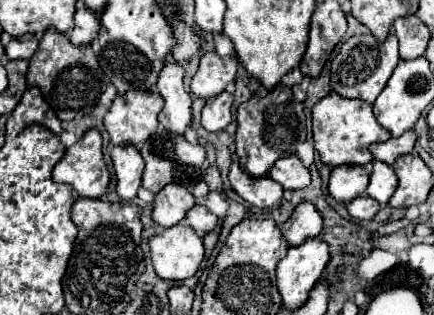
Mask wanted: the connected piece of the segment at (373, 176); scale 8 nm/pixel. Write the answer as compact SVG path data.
M374 160L372 162L372 172L370 172L370 184L366 188L366 194L370 198L378 200L382 206L386 206L388 200L392 198L394 190L396 190L396 184L398 184L398 180L396 180L394 170L388 164Z

